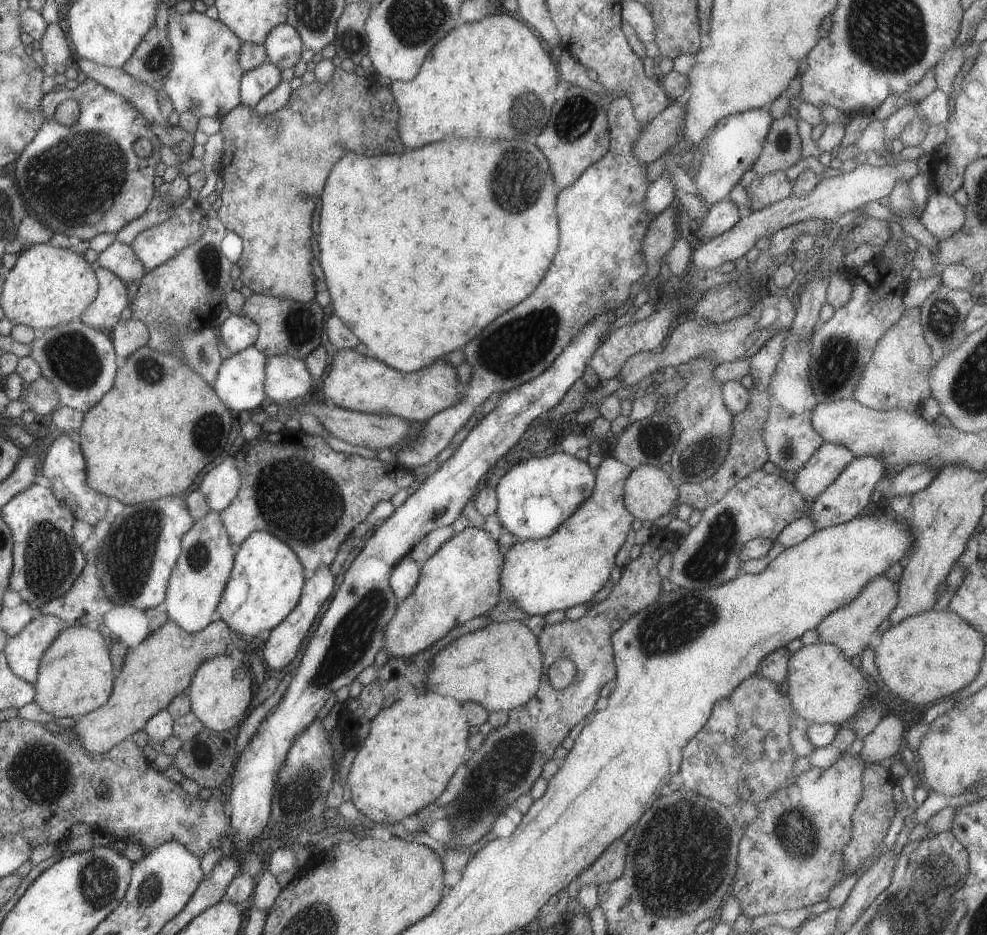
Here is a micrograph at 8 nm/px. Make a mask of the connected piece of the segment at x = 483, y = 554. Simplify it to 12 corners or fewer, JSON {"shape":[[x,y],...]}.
{"shape":[[465,527],[383,630],[407,658],[501,603],[503,555]]}

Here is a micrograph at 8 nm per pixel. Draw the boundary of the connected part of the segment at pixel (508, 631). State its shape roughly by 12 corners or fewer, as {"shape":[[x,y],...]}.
{"shape":[[490,623],[435,652],[427,691],[509,711],[536,696],[537,637]]}

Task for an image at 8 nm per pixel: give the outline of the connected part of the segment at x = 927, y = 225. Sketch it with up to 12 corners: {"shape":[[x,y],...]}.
{"shape":[[932,184],[917,220],[936,239],[963,226],[951,194]]}

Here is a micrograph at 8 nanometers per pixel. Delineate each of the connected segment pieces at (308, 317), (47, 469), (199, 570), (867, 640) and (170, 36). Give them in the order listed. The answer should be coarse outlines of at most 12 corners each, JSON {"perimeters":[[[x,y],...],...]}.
{"perimeters":[[[252,293],[239,313],[255,322],[265,356],[304,360],[321,345],[323,312]],[[62,434],[41,475],[74,519],[93,527],[108,498],[85,484],[79,445]],[[219,512],[193,522],[162,609],[187,634],[210,624],[235,549]],[[873,576],[817,624],[821,643],[859,656],[897,606],[898,588]],[[194,11],[167,16],[175,112],[221,118],[241,102],[241,42]]]}

